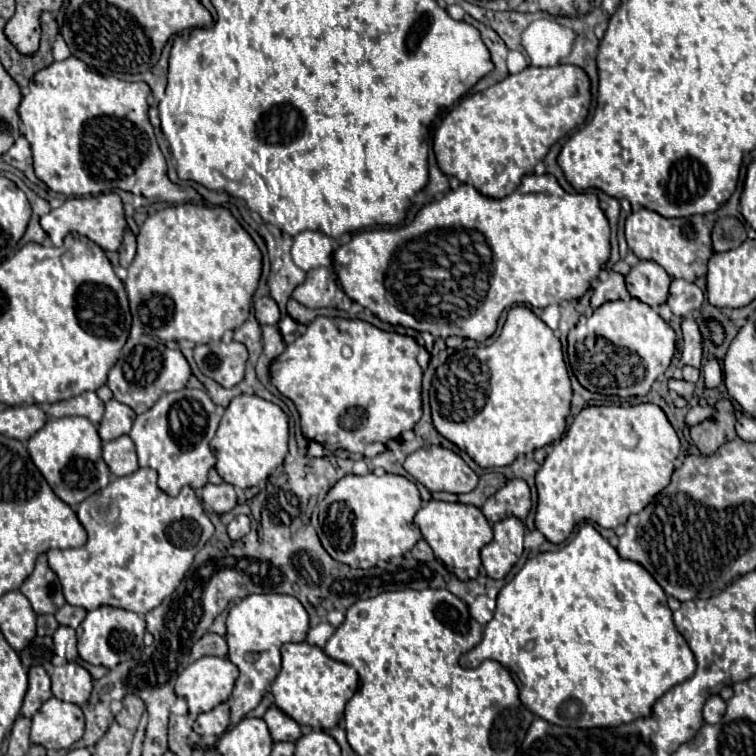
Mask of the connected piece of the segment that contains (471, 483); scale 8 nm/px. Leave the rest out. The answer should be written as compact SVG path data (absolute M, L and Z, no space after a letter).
M427 445L411 453L405 463L405 471L425 485L431 493L469 493L477 487L477 473L451 449L439 445Z

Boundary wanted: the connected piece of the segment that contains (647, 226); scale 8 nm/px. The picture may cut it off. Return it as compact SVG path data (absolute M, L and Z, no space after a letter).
M639 209L625 221L625 237L629 249L639 259L659 263L669 273L669 277L695 281L707 273L707 261L713 255L711 227L713 223L705 215L693 215L689 219L667 219L655 211Z

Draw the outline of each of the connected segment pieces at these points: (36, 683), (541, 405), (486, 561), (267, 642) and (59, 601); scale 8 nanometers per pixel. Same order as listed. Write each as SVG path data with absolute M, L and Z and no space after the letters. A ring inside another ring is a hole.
M41 665L31 667L29 669L29 689L25 695L25 703L21 707L21 715L33 717L49 697L53 697L49 675L45 673L45 669Z
M515 305L507 313L503 331L491 345L455 351L447 357L445 365L437 369L431 387L431 413L435 429L465 451L479 467L503 467L519 455L533 453L561 439L567 429L571 395L571 381L559 337L529 307Z
M505 519L493 525L495 539L489 545L485 545L481 551L483 569L491 579L503 579L517 563L517 555L513 551L513 543L509 539L509 531L505 523L511 523L511 519Z
M249 595L241 599L237 605L229 609L227 615L227 643L229 643L229 661L239 667L239 677L233 689L231 701L231 723L227 731L231 731L249 711L253 711L259 703L267 687L279 675L281 669L281 647L285 643L305 641L309 631L309 615L305 607L291 595Z
M39 555L35 571L23 581L21 593L29 599L33 611L39 613L55 613L61 609L67 601L61 591L59 577L49 569L47 555Z

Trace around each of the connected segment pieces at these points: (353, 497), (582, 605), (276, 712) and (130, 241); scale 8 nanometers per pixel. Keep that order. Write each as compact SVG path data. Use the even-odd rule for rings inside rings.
M375 473L345 475L319 503L319 539L335 561L355 569L371 569L377 561L387 561L415 547L421 539L421 531L413 523L419 509L419 489L407 477L393 473L381 477Z
M591 523L581 525L577 535L565 547L561 547L557 551L545 551L545 553L535 555L533 559L527 559L527 563L521 567L521 571L499 591L495 615L485 625L481 643L463 655L459 659L459 665L461 667L479 667L483 663L483 659L493 659L493 661L501 663L507 671L511 671L511 675L517 679L519 697L521 697L523 705L527 709L531 709L537 717L547 719L549 723L555 723L561 727L617 727L619 723L629 723L637 717L649 715L655 699L659 699L671 687L687 681L695 673L695 657L691 655L691 649L687 647L683 635L675 629L673 613L667 607L665 591L659 587L659 583L653 579L653 575L643 565L629 561L629 559L621 559L617 549L605 537L601 537L599 531Z
M271 707L267 709L267 713L263 715L273 741L297 741L301 737L301 725L297 721L293 721L289 715L285 715L279 707Z
M127 227L125 233L123 233L123 245L119 247L119 261L121 261L121 267L127 267L135 257L135 235L133 231Z

